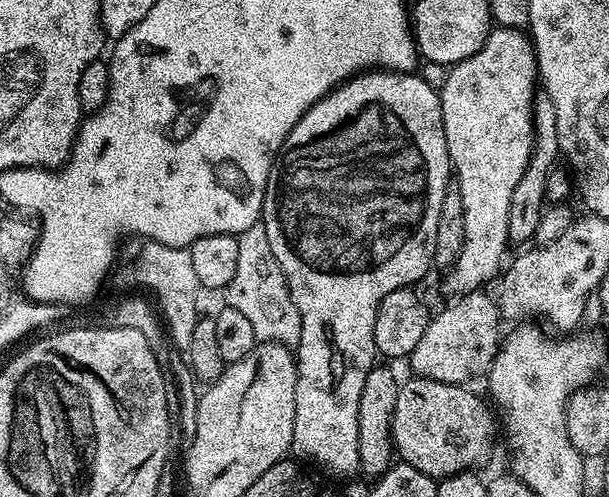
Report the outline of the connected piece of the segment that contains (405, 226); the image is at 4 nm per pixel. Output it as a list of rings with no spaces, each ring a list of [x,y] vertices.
[[[372,69],[364,74],[357,75],[355,78],[347,80],[347,82],[339,84],[339,86],[336,87],[335,90],[329,92],[324,99],[314,103],[301,117],[301,121],[297,121],[297,125],[293,125],[289,137],[283,142],[282,151],[279,152],[275,160],[275,166],[271,169],[271,175],[267,178],[267,188],[265,189],[265,197],[263,198],[261,222],[265,225],[265,233],[269,233],[269,249],[273,249],[273,257],[277,257],[277,265],[281,265],[283,280],[287,283],[287,288],[291,294],[293,305],[297,308],[301,317],[301,337],[297,344],[297,366],[299,368],[299,376],[297,377],[297,393],[295,394],[293,441],[291,442],[290,454],[294,456],[296,460],[302,461],[304,464],[312,463],[313,466],[320,467],[321,470],[328,471],[331,475],[351,475],[353,473],[356,474],[356,472],[359,471],[359,454],[357,453],[357,405],[361,405],[361,388],[365,386],[365,377],[369,377],[371,368],[376,366],[377,363],[375,338],[373,337],[373,325],[377,321],[377,309],[381,305],[381,301],[385,301],[385,297],[389,297],[389,293],[393,293],[393,289],[401,289],[402,287],[414,288],[416,285],[419,285],[415,283],[421,282],[422,279],[426,277],[427,270],[432,270],[433,267],[433,244],[437,241],[437,217],[441,217],[441,201],[445,201],[445,193],[453,179],[453,168],[451,166],[451,158],[449,157],[447,142],[445,141],[443,110],[441,109],[439,96],[440,92],[436,90],[436,88],[434,91],[434,89],[419,76],[419,73],[400,73],[398,71]]]

